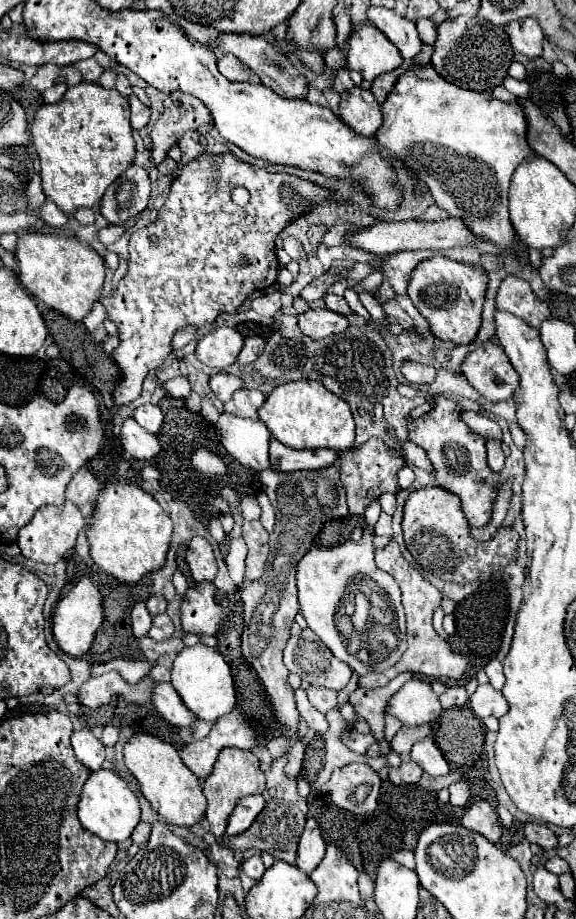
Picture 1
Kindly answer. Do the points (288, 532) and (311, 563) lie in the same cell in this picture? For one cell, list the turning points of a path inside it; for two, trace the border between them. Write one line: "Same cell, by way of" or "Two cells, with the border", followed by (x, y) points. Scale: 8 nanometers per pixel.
Two cells, with the border (300, 611), (298, 602), (298, 591), (296, 586), (297, 563), (299, 563), (301, 557), (305, 556), (307, 554), (307, 551), (316, 544)

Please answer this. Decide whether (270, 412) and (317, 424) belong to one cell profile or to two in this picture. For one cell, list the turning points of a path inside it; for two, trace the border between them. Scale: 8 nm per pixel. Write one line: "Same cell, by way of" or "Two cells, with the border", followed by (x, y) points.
Same cell, by way of (293, 412), (318, 420)

